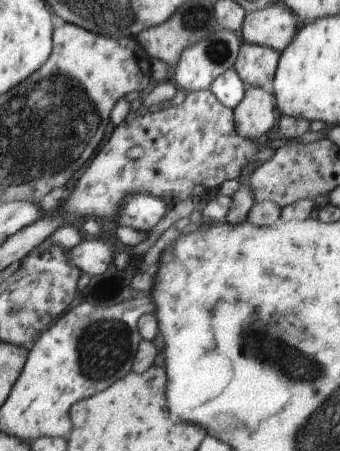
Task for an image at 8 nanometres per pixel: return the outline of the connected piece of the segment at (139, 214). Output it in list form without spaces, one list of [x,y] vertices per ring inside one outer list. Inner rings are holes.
[[[131,193],[122,200],[122,209],[116,224],[132,226],[142,234],[151,230],[168,212],[165,201],[151,193]]]

